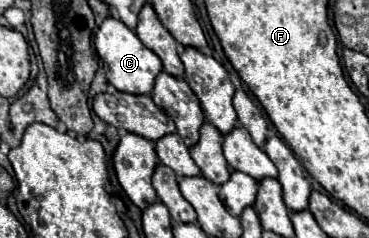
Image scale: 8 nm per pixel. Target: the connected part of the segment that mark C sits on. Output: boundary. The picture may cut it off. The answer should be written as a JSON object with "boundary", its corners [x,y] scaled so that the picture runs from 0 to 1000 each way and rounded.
{"boundary":[[[290,67],[268,109],[257,143],[257,210],[279,252],[293,345],[344,395],[404,395],[415,378],[420,319],[442,294],[431,235],[404,202],[393,202],[388,176],[371,160],[371,143],[355,118],[344,118],[322,76],[306,67]]]}

